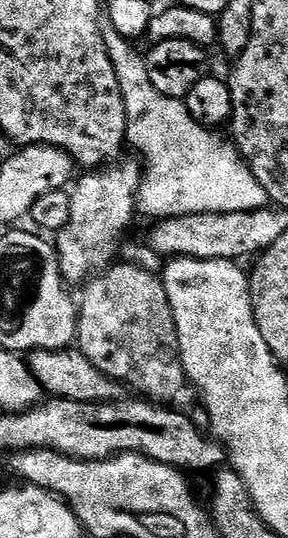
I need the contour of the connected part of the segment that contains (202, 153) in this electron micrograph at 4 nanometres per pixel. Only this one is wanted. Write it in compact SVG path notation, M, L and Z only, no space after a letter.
M108 17L101 20L101 32L107 45L107 53L111 57L111 65L115 65L115 77L119 77L119 89L123 93L123 105L127 113L125 137L130 148L137 147L136 154L144 163L141 187L137 190L140 214L151 215L153 220L162 221L191 213L239 213L268 208L271 200L267 189L259 185L259 181L237 152L236 146L232 142L224 143L223 140L216 139L213 136L216 134L210 128L193 120L182 100L167 97L159 93L155 85L151 85L151 73L147 73L145 55L137 52L133 48L136 46L116 31Z

